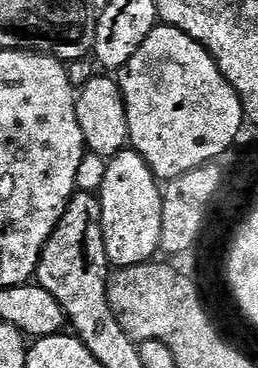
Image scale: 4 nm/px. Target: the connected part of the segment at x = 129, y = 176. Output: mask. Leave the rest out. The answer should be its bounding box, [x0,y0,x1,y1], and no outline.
[99,150,164,270]

